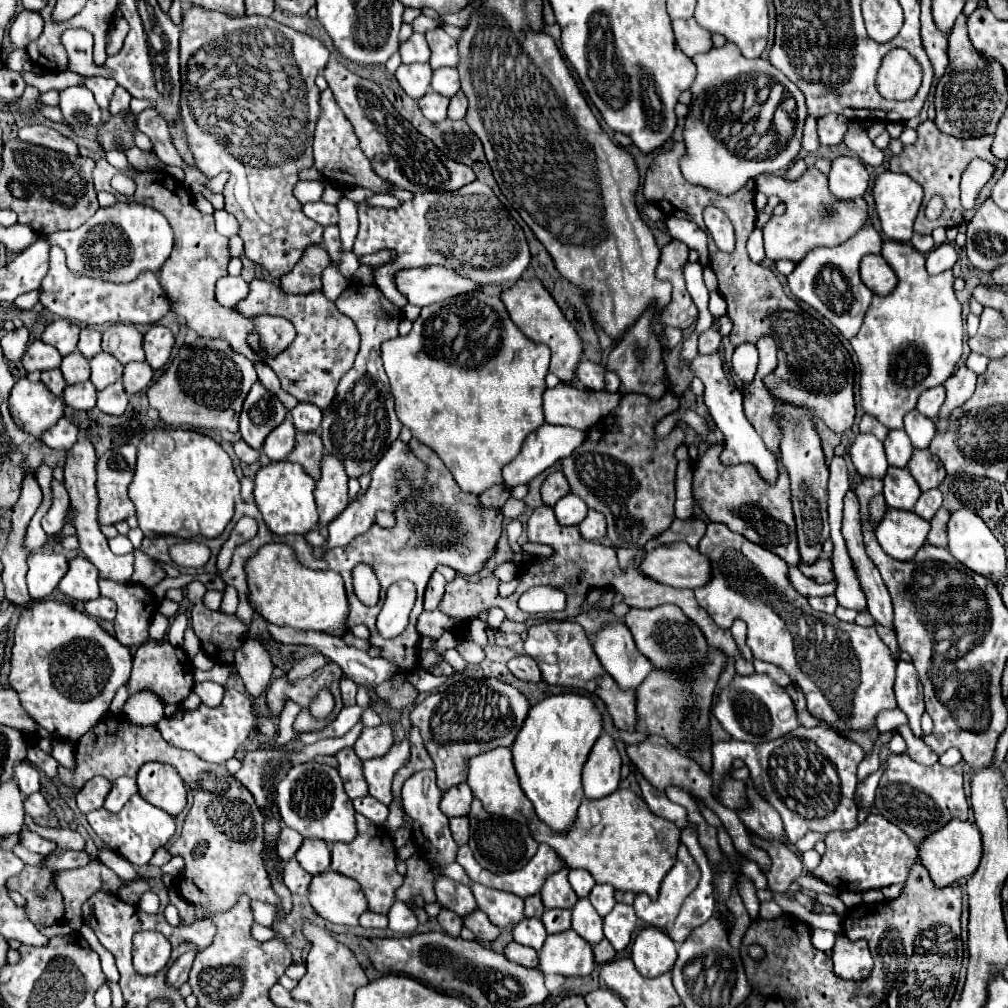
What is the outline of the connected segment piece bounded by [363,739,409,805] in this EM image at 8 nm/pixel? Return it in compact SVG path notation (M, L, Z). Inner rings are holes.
M409 741L395 743L393 751L381 759L369 759L363 763L363 773L369 785L369 793L379 799L381 803L389 805L393 801L391 795L391 781L393 775L409 761Z

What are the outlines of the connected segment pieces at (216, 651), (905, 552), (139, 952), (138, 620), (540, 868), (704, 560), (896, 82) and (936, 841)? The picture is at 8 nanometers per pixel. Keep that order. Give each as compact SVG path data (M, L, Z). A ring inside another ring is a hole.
M193 581L187 587L187 597L193 603L191 627L195 629L203 649L213 655L213 659L225 659L225 663L233 663L233 653L249 637L249 625L245 625L237 615L207 609L203 603L205 593L207 587L199 581Z
M889 509L877 527L877 541L883 551L897 561L911 561L919 547L925 543L929 523L915 511Z
M140 931L133 936L132 963L137 973L154 975L171 957L171 943L157 931Z
M99 581L101 595L117 603L115 637L123 645L141 645L149 639L149 619L157 609L157 597L135 583L105 583Z
M539 845L537 853L533 855L533 859L529 859L529 863L517 871L509 871L509 873L503 873L503 875L495 875L495 873L489 873L485 871L473 857L473 853L469 851L469 847L459 847L459 853L457 853L457 863L469 873L469 877L477 883L483 883L487 887L493 887L493 889L501 889L501 891L509 891L509 893L515 893L519 897L529 897L529 895L535 895L541 891L545 879L559 871L563 861L557 859L557 853L547 847L547 845Z
M687 543L659 545L645 555L639 569L651 579L673 587L697 589L707 585L711 579L709 557L689 547Z
M893 49L876 78L877 90L886 99L906 101L912 99L922 82L921 65L909 51Z
M959 819L949 821L941 831L937 831L935 835L929 835L929 839L925 839L925 843L921 843L919 847L919 859L929 871L937 887L949 887L951 883L967 875L973 875L981 861L981 855L983 855L983 843L981 843L981 833L977 831L977 825L969 821L959 821Z

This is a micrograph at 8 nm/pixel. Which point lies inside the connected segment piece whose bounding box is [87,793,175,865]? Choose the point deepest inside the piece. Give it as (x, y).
(139, 828)

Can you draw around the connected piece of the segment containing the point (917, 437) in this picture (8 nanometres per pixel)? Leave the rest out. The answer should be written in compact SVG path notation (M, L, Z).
M915 409L909 417L905 417L905 433L915 449L927 449L935 437L935 423Z

